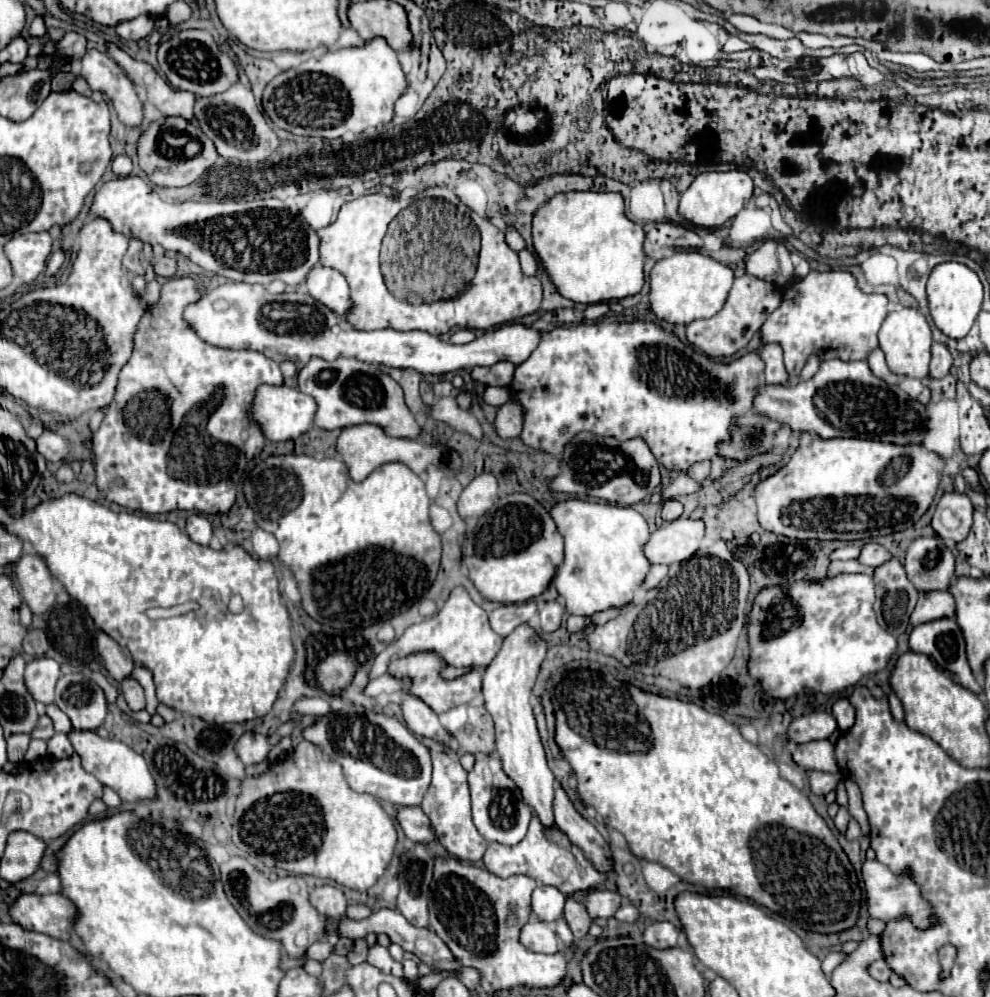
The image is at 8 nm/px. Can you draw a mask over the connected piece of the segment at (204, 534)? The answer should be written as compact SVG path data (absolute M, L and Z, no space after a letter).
M191 515L187 519L187 535L199 545L209 545L209 541L213 539L213 527L207 517Z

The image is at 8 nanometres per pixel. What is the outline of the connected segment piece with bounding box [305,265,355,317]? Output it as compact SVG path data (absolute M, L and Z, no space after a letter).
M321 265L313 267L305 285L307 285L311 297L319 299L325 307L335 311L339 317L345 317L355 307L355 303L349 295L347 281L335 269L327 269Z

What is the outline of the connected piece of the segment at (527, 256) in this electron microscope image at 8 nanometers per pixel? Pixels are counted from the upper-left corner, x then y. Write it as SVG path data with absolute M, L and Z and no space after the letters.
M523 249L519 253L519 259L521 259L521 269L525 275L537 275L537 259L533 257L533 253L529 253L527 249Z

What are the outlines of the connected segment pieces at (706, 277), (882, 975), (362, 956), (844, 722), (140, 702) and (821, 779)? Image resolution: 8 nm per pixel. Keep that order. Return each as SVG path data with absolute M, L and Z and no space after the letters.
M679 251L673 257L661 259L651 269L651 309L667 323L691 323L695 319L713 317L719 313L729 297L733 285L733 269L721 261L699 251Z
M879 959L879 961L875 961L875 963L869 965L869 975L875 977L877 981L889 981L891 973L893 973L893 971L887 967L887 963L885 963L883 959Z
M365 939L354 941L353 949L347 955L350 965L353 966L366 961L368 950L369 947Z
M839 699L833 705L833 717L835 717L837 725L839 725L839 731L845 733L855 723L855 709L853 709L853 705L847 699Z
M125 679L121 683L121 691L123 691L123 697L125 697L125 701L127 701L131 711L145 709L145 705L147 705L145 703L145 691L143 691L143 687L135 679Z
M813 771L811 777L809 777L809 785L811 785L811 791L815 795L821 795L825 797L829 791L835 791L837 785L843 781L845 777L837 771L837 773L821 773L821 771Z

